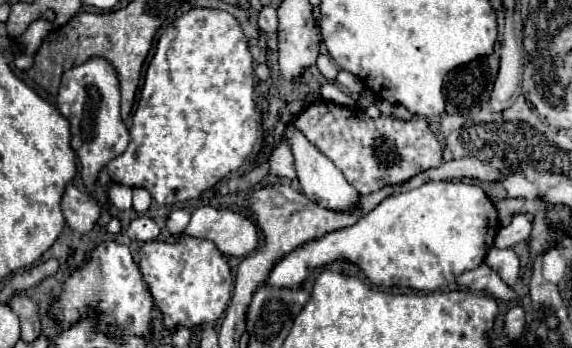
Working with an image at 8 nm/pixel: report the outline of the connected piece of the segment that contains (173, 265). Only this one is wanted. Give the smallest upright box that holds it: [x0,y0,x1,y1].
[140,234,232,330]

